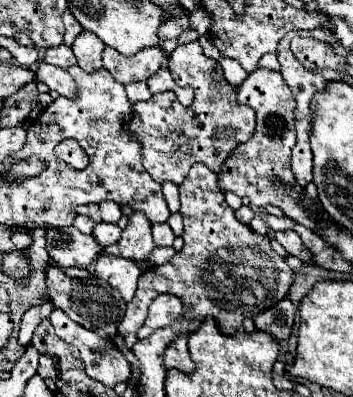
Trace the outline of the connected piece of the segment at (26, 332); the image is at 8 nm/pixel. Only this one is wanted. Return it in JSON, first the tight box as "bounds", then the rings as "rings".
{"bounds":[19,301,55,345],"rings":[[[45,301],[43,305],[39,305],[39,307],[33,307],[33,309],[29,309],[25,315],[23,315],[23,321],[21,321],[21,329],[19,329],[19,343],[21,345],[29,345],[31,343],[31,337],[33,337],[33,331],[37,329],[37,325],[43,321],[43,319],[47,319],[49,315],[51,315],[51,311],[53,311],[55,307],[53,307],[53,303],[49,303],[49,301]]]}

